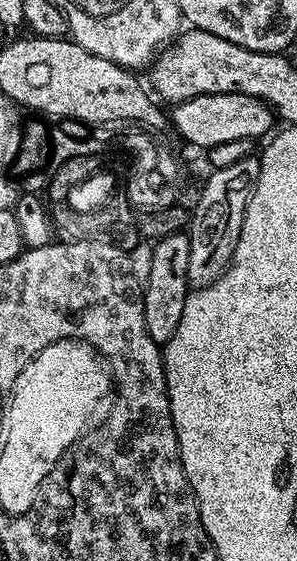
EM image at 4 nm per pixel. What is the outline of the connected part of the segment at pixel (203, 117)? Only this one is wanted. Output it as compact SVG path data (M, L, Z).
M239 92L209 93L194 96L190 100L177 102L170 111L170 121L175 129L190 143L201 150L210 149L233 140L258 141L271 134L275 114L269 105L255 96L240 95Z

